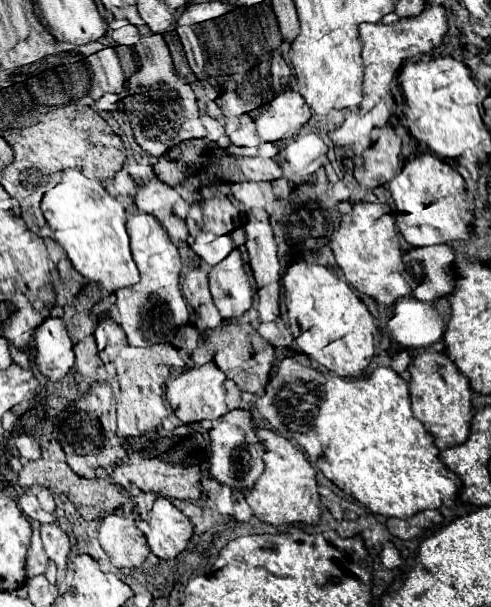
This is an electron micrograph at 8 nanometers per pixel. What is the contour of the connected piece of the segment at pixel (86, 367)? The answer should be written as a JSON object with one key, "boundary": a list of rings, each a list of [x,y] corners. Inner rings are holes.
{"boundary":[[[88,336],[82,342],[78,342],[74,346],[74,354],[76,354],[76,370],[86,382],[106,382],[108,380],[108,372],[104,368],[104,362],[98,356],[94,336]]]}

